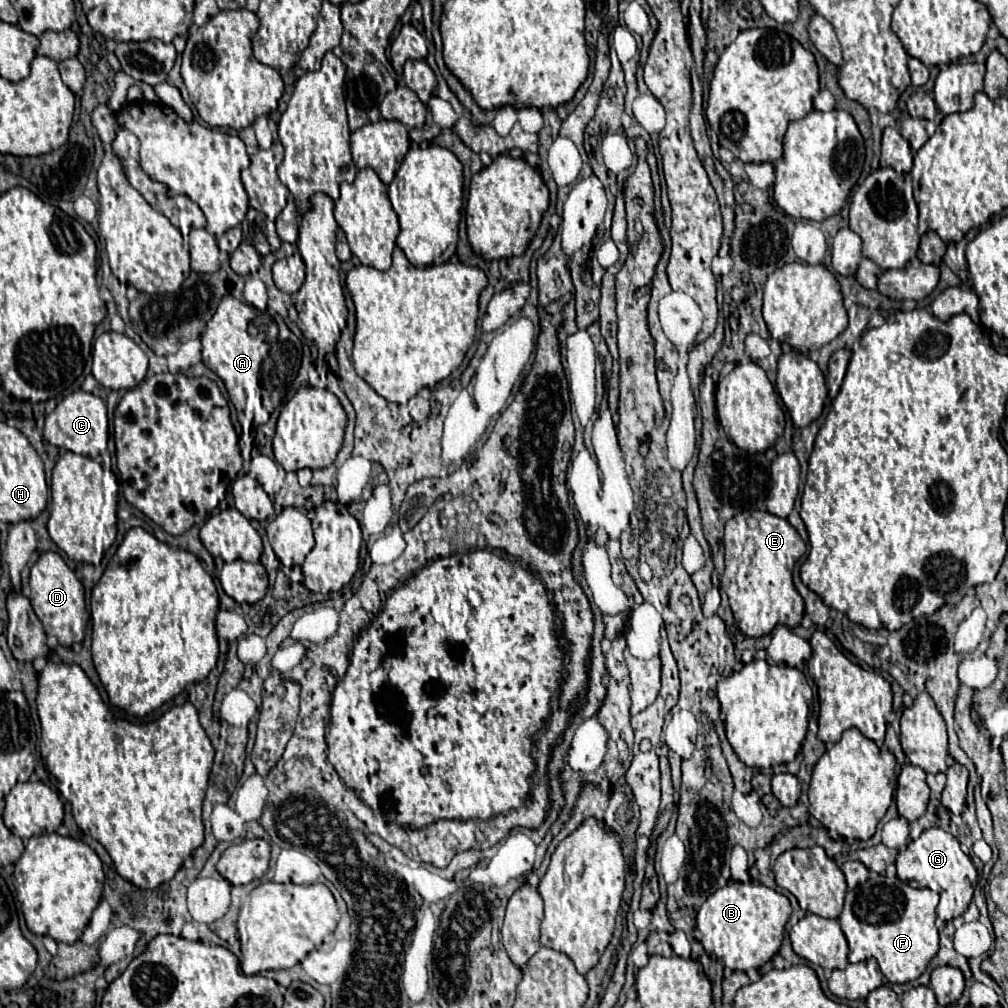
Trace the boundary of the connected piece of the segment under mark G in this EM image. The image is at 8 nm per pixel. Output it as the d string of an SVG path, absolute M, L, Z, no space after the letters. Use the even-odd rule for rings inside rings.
M942 828L924 830L918 840L912 840L904 850L898 852L896 868L898 868L898 878L908 882L910 886L937 890L940 900L936 913L940 920L948 922L966 912L974 892L972 884L976 884L978 874L970 856L962 852L960 842L952 834L944 832Z

